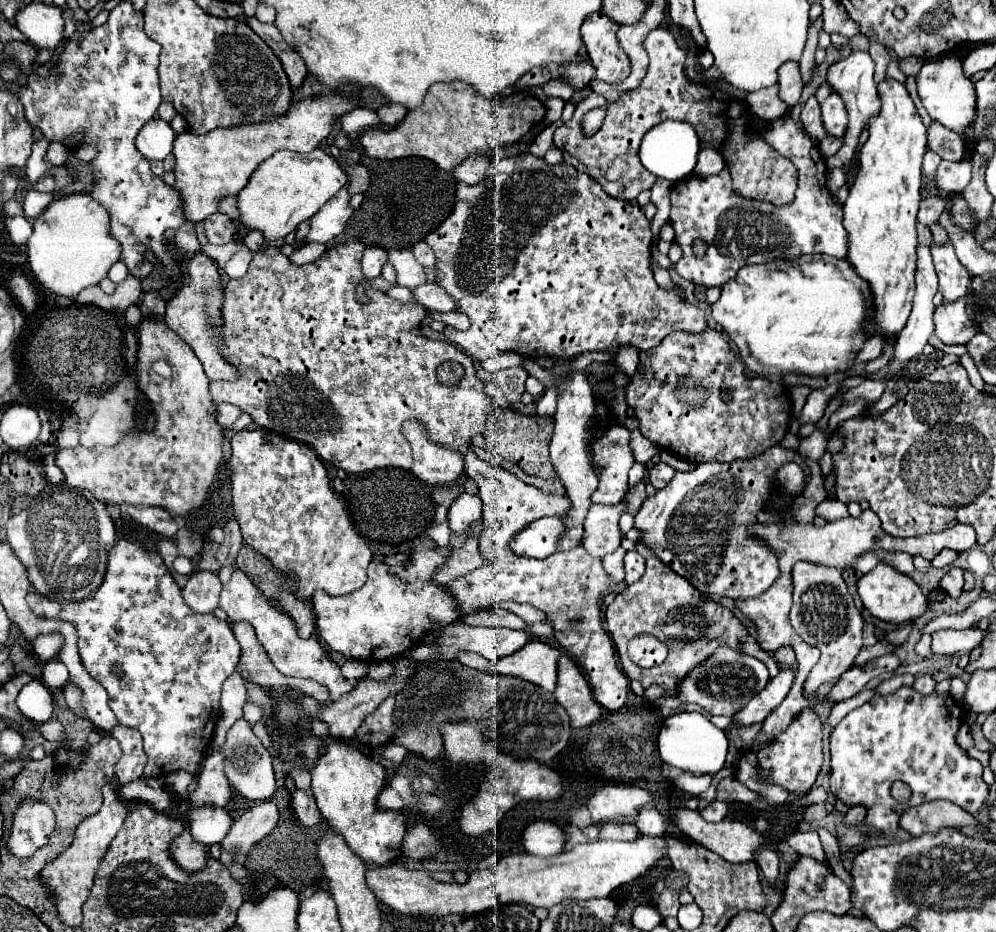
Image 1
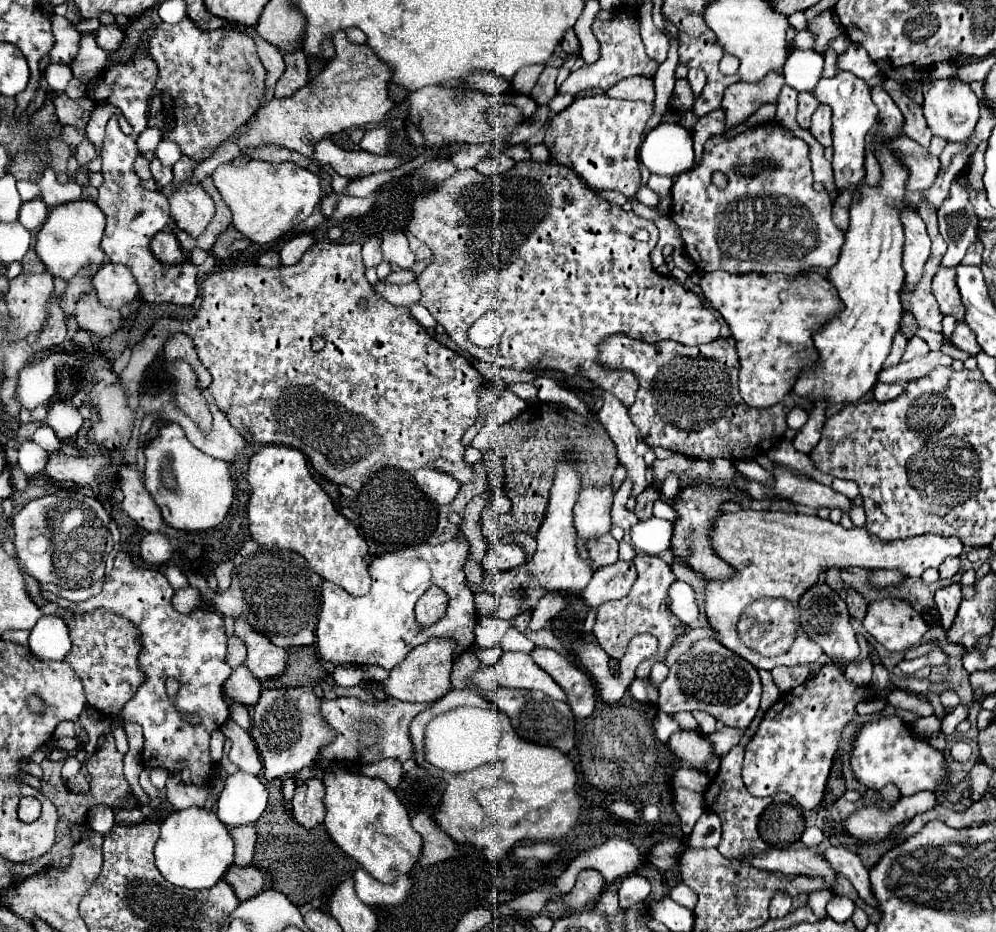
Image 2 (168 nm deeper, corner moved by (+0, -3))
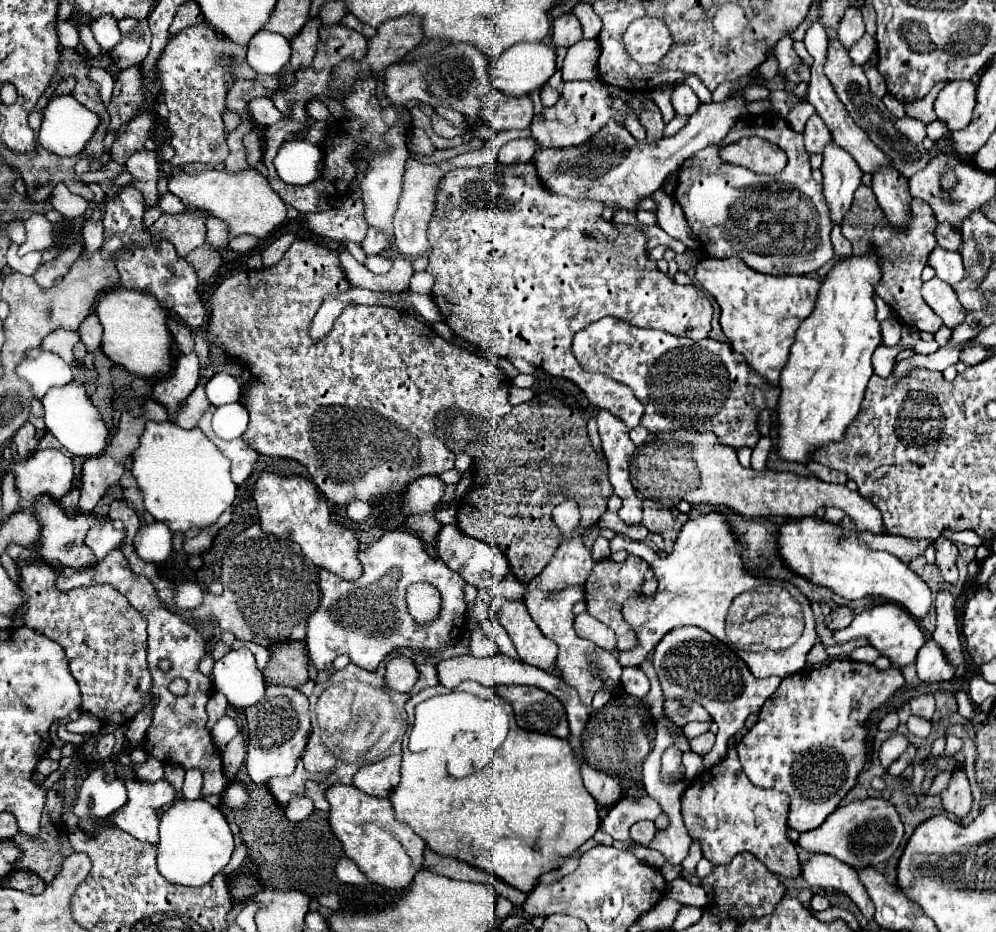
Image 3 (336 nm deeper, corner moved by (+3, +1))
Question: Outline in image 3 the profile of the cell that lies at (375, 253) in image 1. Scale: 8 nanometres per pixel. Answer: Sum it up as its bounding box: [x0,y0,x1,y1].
[362,227,394,255]

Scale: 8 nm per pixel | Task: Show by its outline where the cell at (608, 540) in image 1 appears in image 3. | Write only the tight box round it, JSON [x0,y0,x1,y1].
[592,535,610,561]

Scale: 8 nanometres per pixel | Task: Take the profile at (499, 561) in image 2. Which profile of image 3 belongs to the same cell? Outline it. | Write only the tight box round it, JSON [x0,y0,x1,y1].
[436,525,508,589]

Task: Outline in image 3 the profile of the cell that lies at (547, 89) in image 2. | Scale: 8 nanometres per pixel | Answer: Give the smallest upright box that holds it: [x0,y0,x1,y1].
[552,13,582,47]

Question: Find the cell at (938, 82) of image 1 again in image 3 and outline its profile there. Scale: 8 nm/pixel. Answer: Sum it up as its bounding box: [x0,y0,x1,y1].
[936,81,976,131]

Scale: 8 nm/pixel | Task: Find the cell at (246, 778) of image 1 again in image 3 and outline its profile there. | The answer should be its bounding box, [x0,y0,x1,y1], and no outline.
[222,733,246,779]

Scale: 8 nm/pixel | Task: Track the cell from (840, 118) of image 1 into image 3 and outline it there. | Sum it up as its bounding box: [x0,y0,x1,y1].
[802,113,832,155]

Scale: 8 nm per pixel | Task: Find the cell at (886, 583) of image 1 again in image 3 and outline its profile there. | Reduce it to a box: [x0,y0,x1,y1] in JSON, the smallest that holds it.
[834,603,924,667]

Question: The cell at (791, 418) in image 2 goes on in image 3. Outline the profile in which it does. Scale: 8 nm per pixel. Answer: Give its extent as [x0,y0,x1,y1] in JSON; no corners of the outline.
[751,439,772,471]

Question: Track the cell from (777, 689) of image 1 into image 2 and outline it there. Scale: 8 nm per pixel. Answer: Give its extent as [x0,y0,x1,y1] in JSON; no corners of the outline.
[709,727,745,757]

